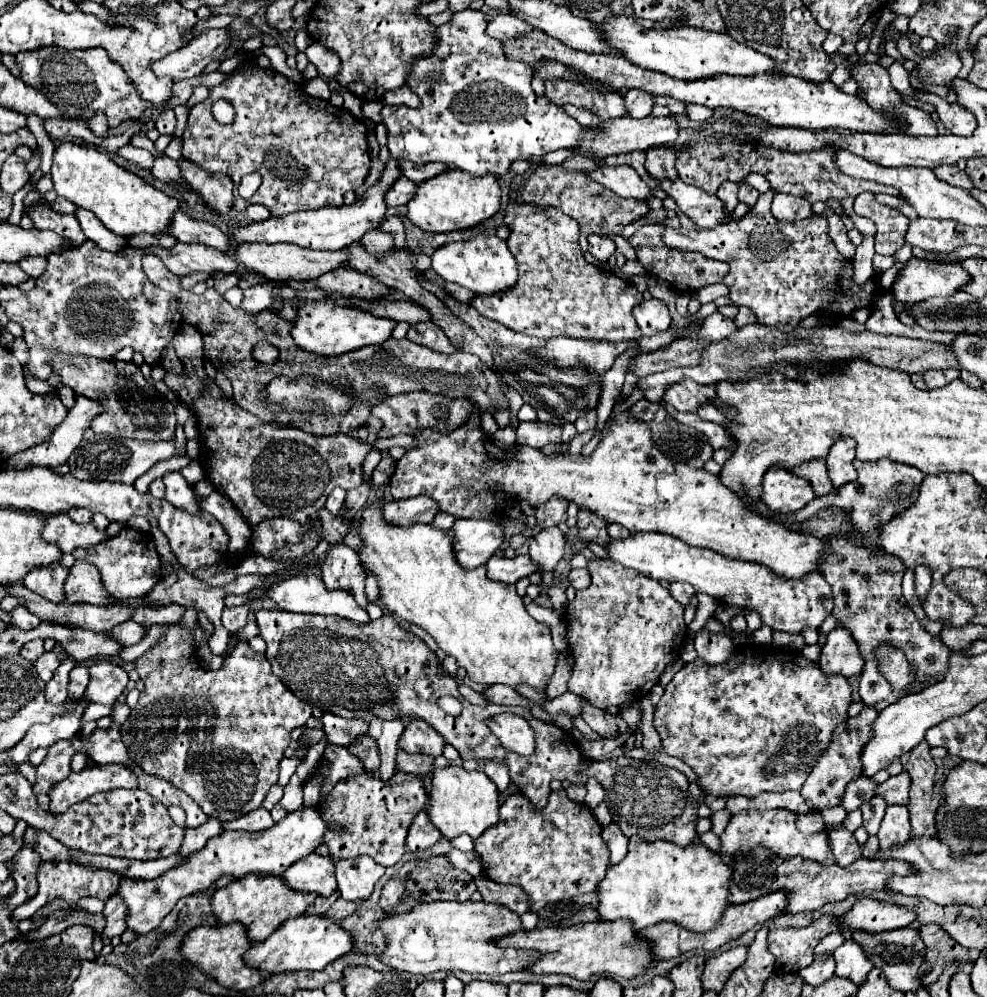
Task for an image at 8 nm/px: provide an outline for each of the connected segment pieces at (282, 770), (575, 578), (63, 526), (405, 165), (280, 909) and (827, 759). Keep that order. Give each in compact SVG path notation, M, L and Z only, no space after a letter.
M296 756L291 758L283 758L279 764L278 783L285 787L291 776L295 773L297 765L300 763L300 759Z
M573 569L569 573L569 583L571 583L573 589L589 587L589 571L587 569Z
M67 513L47 517L47 525L43 529L43 539L49 543L57 543L63 553L71 553L77 547L93 547L105 541L109 535L103 529L97 529L93 521L75 523Z
M403 161L401 163L401 171L405 177L413 179L413 183L421 183L425 179L433 179L437 177L439 173L447 171L447 167L443 163L427 163L427 165L415 165L415 163L409 163L409 161Z
M245 875L241 879L231 881L227 887L217 889L213 899L211 899L211 907L213 907L213 915L221 921L221 923L241 923L247 929L247 937L257 943L257 941L265 941L273 929L277 929L283 921L299 917L305 913L305 909L315 901L317 895L313 893L299 893L287 887L287 883L281 877L273 877L273 875Z
M865 707L859 717L847 719L847 723L841 723L835 729L829 749L819 757L815 769L801 787L801 795L813 811L837 807L843 799L845 787L861 777L861 747L869 743L869 727L873 727L873 719L877 719L877 711L873 707Z

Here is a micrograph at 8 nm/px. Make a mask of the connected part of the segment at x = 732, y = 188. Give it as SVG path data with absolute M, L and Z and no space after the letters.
M727 181L727 183L723 183L723 185L719 187L719 191L717 191L717 197L725 203L725 213L727 213L729 217L733 215L735 207L737 207L737 203L739 203L739 199L737 199L737 189L739 189L737 183Z

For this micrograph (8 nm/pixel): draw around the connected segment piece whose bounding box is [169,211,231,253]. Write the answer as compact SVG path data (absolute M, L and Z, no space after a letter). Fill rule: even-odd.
M181 211L175 213L171 225L169 225L169 235L173 235L177 241L183 243L203 243L219 251L229 251L231 239L225 231L221 231L215 223L193 219ZM227 235L227 239L225 239Z

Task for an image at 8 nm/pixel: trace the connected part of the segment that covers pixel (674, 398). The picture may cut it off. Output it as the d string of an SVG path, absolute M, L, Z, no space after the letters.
M685 379L683 383L671 385L665 391L663 401L673 405L677 411L695 413L697 407L701 407L701 403L711 403L715 399L715 395L717 395L715 385L699 385L691 379Z

